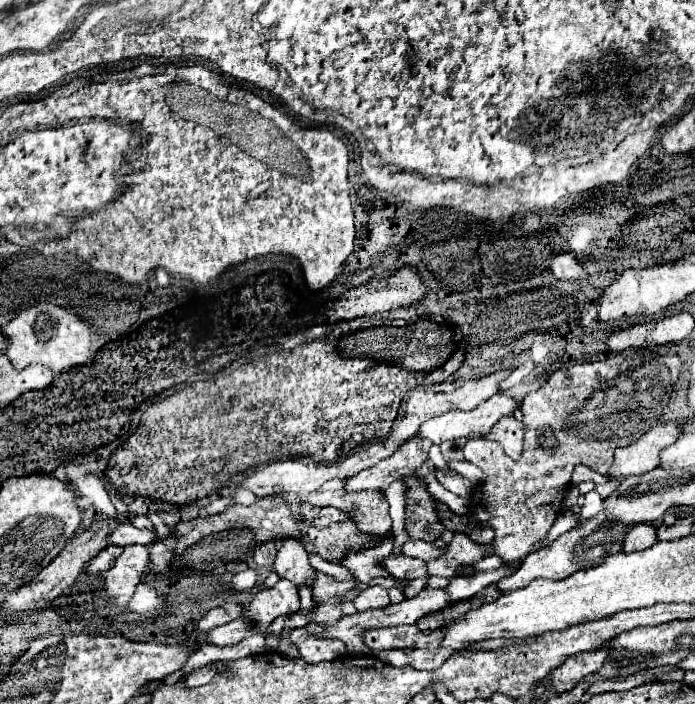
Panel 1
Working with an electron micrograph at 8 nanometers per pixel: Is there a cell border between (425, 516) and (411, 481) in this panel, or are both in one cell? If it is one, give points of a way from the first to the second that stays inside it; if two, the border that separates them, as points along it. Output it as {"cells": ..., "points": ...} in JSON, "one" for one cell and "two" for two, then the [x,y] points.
{"cells":"one","points":[[427,514],[425,501]]}

